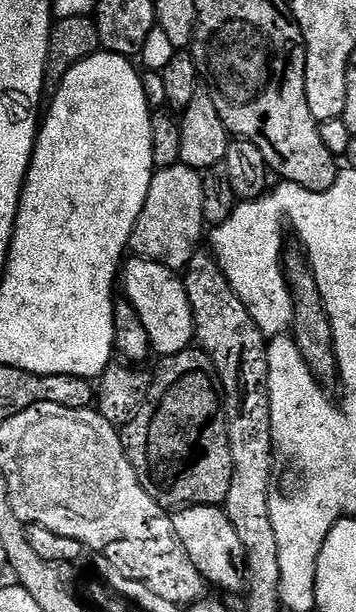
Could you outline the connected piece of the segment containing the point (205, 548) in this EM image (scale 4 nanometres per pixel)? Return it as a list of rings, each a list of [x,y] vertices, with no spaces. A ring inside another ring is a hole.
[[[187,506],[178,509],[172,519],[179,544],[183,544],[191,564],[195,564],[206,583],[210,587],[222,586],[225,590],[244,591],[247,579],[243,544],[239,544],[239,536],[235,528],[231,528],[231,520],[224,509],[221,506]]]

